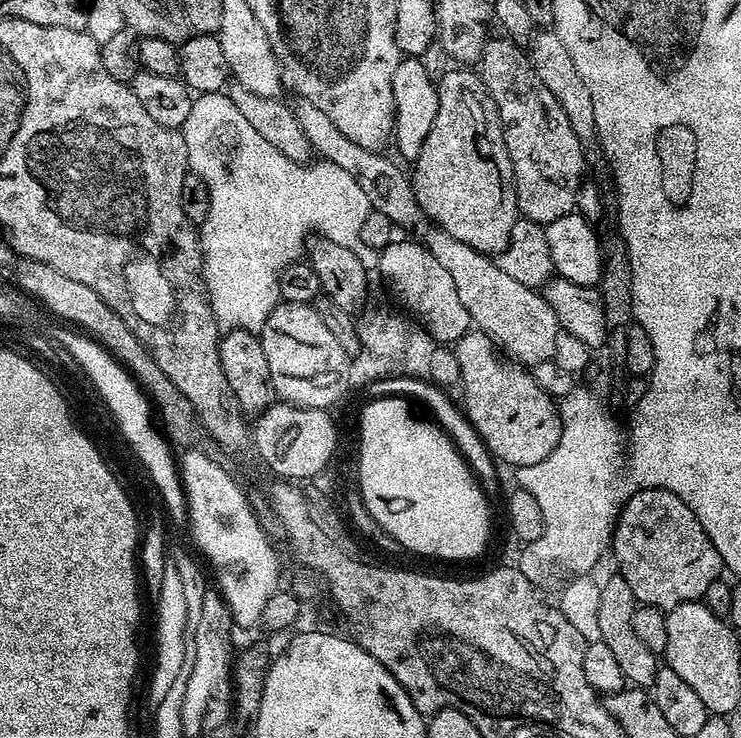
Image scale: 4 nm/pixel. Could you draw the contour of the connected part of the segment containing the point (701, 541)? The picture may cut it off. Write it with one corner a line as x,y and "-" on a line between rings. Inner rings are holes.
641,488
624,502
616,518
616,527
612,529
610,556
616,559
615,571
626,582
626,586
634,590
637,605
649,604
671,610
680,604
703,601
706,586
722,576
720,555
714,542
710,542
702,522
698,522
694,510
690,510
690,506
686,506
678,494
665,488

